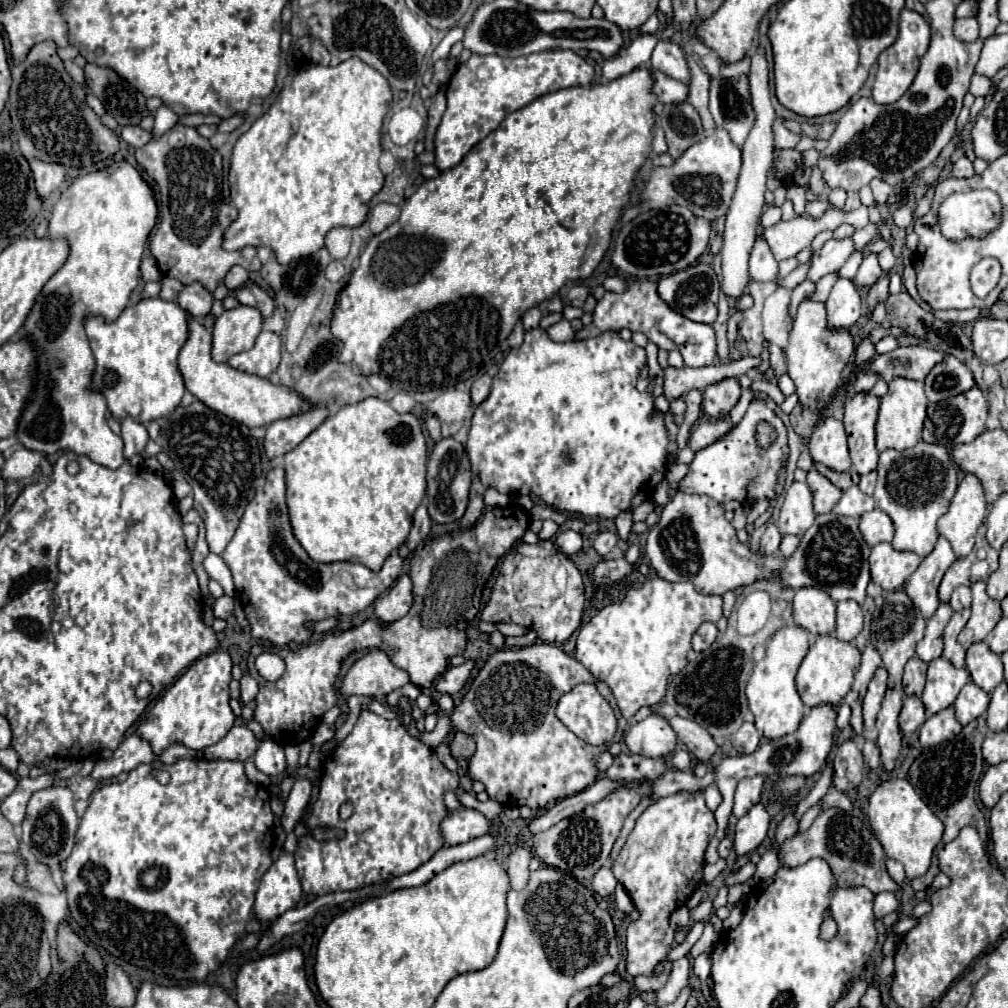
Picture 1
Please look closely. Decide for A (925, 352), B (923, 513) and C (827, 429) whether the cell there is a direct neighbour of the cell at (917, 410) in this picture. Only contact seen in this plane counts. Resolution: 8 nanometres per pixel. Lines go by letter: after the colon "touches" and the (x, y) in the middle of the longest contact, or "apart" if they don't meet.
A: touches (906, 377)
B: touches (902, 449)
C: apart

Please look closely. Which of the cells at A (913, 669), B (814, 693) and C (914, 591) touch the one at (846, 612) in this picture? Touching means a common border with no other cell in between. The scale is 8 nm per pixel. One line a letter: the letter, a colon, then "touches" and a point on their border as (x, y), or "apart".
A: apart
B: touches (841, 639)
C: apart

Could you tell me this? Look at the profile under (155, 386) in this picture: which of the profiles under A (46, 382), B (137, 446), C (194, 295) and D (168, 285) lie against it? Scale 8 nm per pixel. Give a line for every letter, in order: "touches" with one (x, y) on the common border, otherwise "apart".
A: touches (93, 354)
B: touches (132, 418)
C: touches (184, 309)
D: touches (167, 299)

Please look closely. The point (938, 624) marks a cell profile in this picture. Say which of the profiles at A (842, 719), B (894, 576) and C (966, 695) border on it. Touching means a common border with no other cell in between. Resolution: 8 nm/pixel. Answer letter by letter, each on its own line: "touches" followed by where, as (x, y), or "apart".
A: apart
B: apart
C: apart

